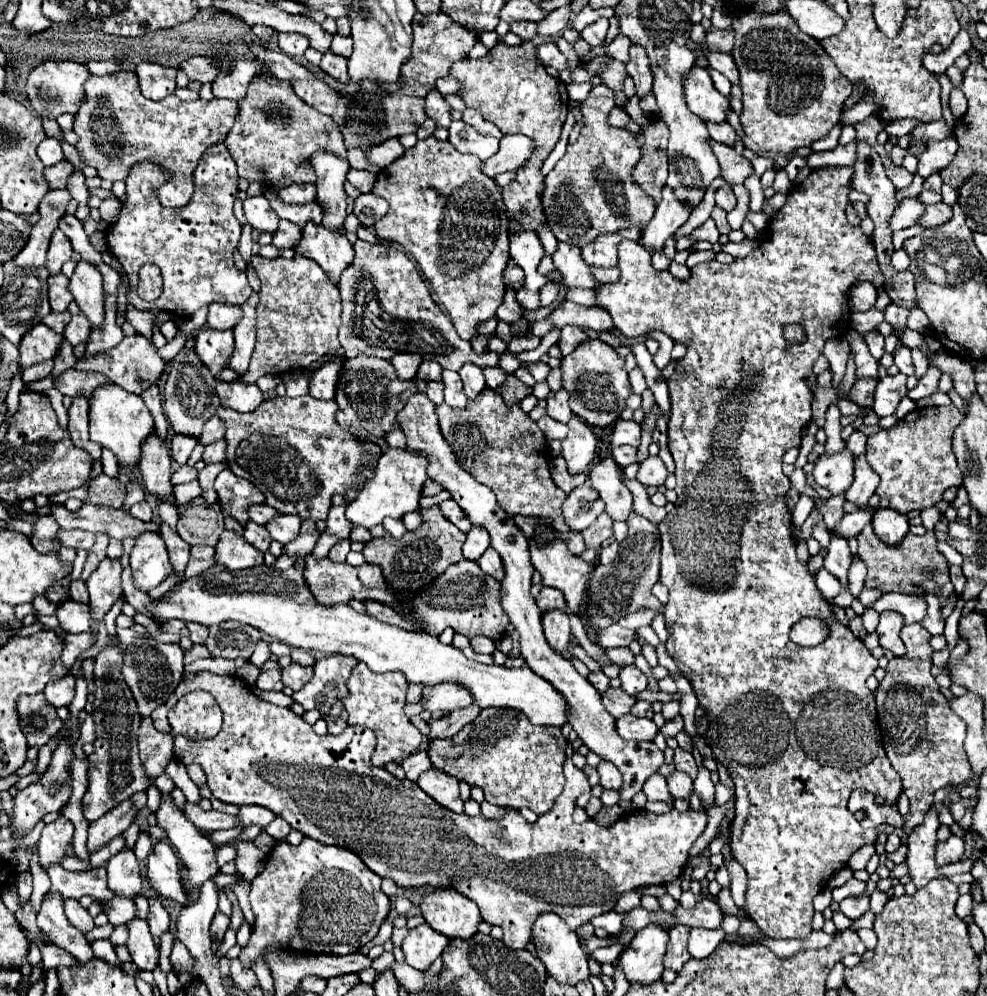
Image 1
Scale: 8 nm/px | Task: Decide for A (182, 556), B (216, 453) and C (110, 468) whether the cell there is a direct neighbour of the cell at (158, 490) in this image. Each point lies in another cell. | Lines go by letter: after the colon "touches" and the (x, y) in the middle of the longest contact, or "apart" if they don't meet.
A: apart
B: apart
C: apart

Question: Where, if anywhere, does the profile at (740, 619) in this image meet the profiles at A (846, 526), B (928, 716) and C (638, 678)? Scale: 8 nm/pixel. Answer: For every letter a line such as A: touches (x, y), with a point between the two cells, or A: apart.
A: apart
B: touches (883, 743)
C: apart

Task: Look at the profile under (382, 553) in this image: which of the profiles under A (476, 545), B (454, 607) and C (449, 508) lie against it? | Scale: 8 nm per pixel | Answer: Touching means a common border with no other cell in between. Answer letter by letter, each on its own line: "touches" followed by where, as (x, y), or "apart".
A: touches (462, 546)
B: touches (433, 579)
C: touches (450, 520)

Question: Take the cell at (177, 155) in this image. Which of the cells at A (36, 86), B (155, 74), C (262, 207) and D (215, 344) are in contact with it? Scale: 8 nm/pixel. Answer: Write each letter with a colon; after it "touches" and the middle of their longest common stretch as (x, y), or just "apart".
A: touches (84, 95)
B: touches (142, 92)
C: apart
D: apart

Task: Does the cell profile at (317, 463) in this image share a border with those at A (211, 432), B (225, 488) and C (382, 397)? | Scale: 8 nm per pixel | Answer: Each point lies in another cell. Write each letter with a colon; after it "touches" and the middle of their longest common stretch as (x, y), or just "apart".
A: touches (224, 424)
B: touches (248, 481)
C: touches (349, 431)

